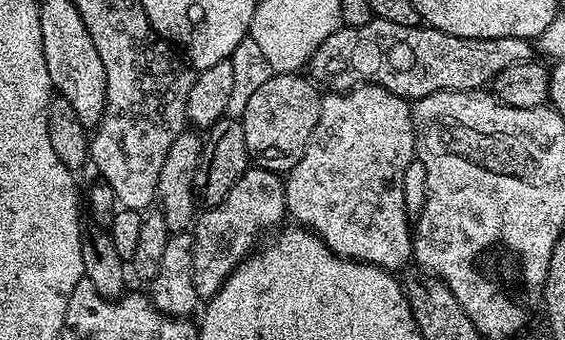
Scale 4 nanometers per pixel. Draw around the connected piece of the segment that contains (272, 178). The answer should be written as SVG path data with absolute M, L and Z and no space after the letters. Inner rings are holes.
M251 166L219 204L207 207L205 211L203 216L201 213L197 217L192 228L192 282L196 282L196 294L202 302L211 300L220 291L222 284L233 274L235 268L247 259L251 251L249 248L257 242L258 235L265 228L277 229L283 223L281 220L287 219L283 177L266 168Z

